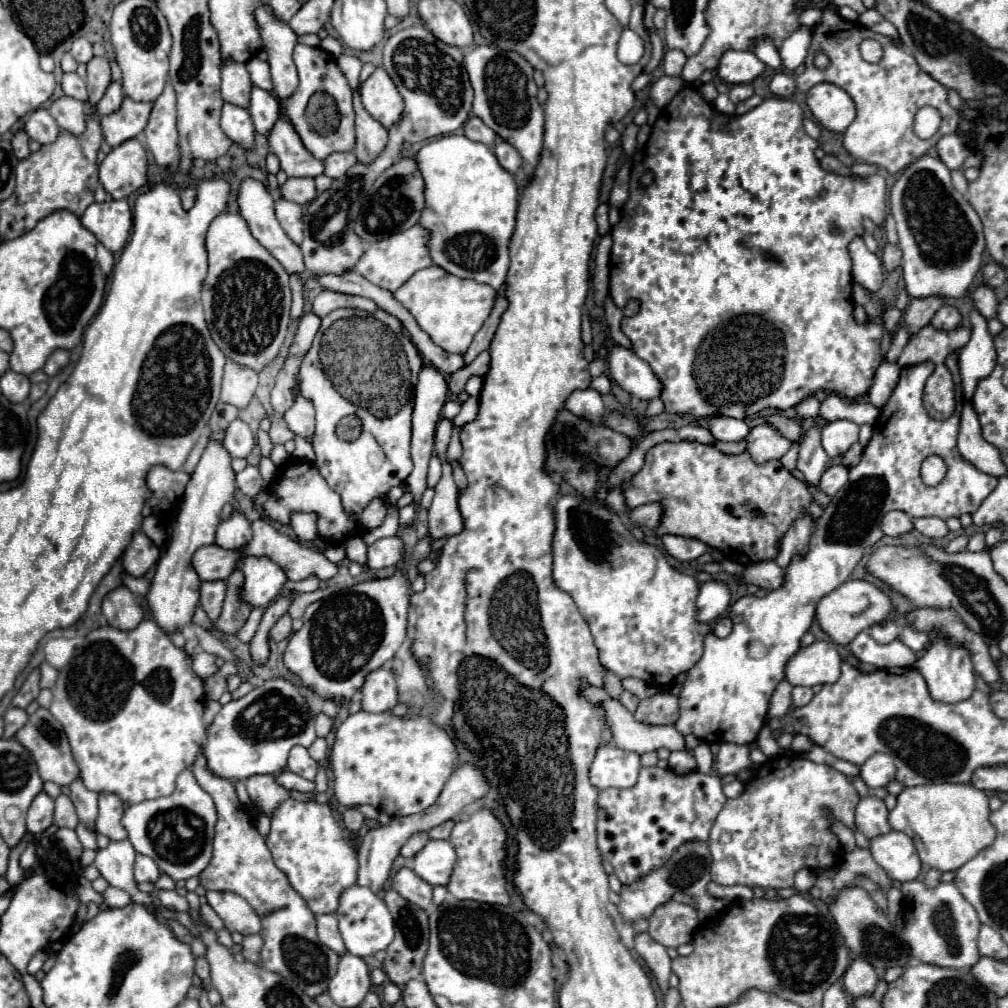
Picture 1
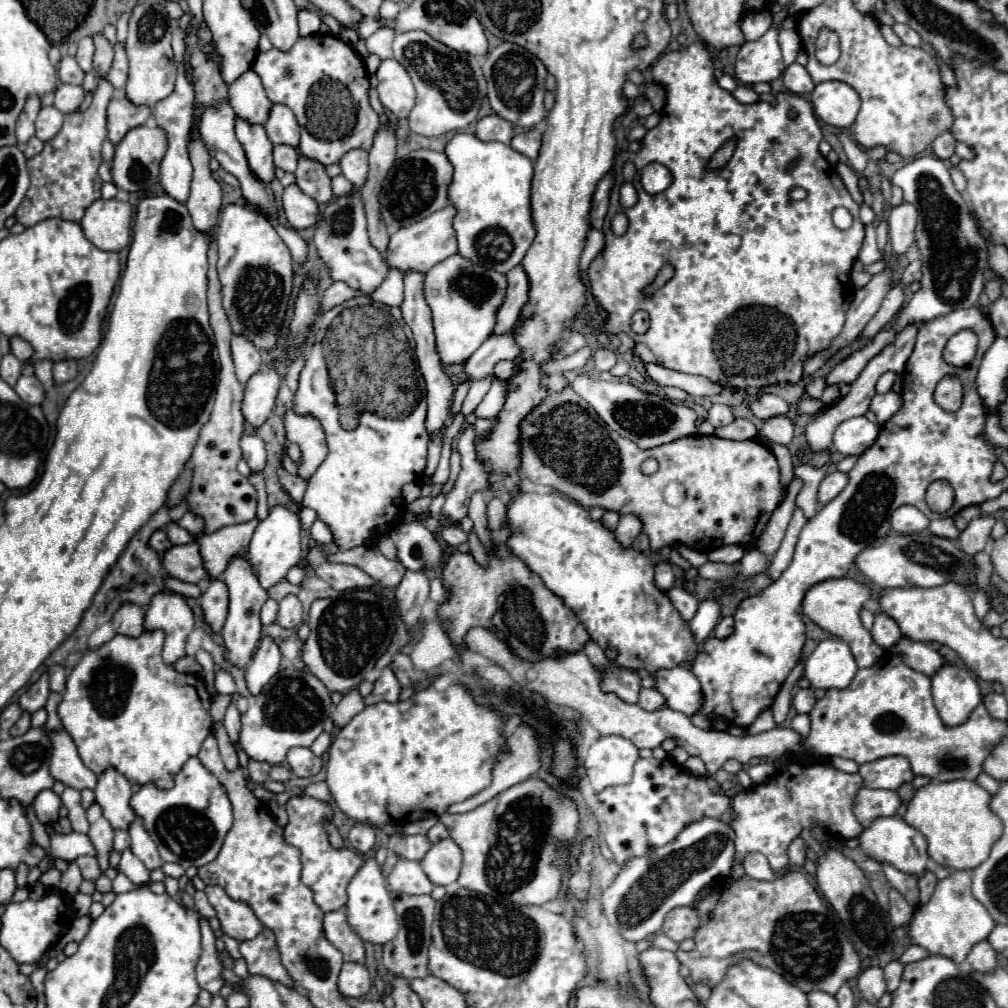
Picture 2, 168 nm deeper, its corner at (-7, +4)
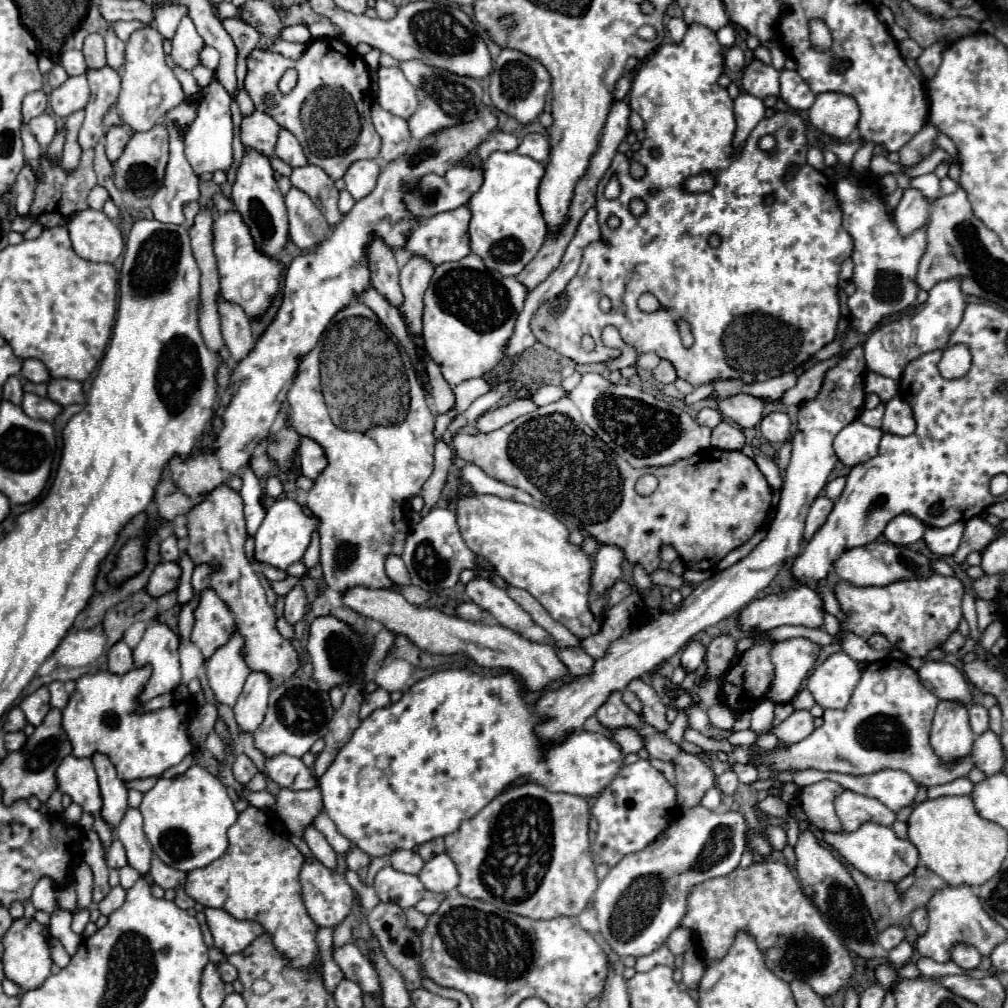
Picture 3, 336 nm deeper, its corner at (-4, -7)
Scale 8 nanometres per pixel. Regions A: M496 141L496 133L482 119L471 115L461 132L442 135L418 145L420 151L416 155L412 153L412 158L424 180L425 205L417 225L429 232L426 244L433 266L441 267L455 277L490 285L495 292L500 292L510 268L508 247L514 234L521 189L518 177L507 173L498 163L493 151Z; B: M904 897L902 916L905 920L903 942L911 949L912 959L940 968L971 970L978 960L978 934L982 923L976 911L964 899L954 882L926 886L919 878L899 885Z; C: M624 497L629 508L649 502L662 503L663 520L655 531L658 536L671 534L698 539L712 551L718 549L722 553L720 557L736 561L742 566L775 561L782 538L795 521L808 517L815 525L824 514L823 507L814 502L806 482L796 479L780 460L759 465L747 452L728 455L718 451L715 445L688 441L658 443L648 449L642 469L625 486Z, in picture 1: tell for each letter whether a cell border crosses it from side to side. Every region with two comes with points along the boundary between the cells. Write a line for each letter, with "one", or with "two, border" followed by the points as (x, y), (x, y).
A: two, border (461, 132), (470, 139), (483, 142), (492, 148)
B: one
C: one

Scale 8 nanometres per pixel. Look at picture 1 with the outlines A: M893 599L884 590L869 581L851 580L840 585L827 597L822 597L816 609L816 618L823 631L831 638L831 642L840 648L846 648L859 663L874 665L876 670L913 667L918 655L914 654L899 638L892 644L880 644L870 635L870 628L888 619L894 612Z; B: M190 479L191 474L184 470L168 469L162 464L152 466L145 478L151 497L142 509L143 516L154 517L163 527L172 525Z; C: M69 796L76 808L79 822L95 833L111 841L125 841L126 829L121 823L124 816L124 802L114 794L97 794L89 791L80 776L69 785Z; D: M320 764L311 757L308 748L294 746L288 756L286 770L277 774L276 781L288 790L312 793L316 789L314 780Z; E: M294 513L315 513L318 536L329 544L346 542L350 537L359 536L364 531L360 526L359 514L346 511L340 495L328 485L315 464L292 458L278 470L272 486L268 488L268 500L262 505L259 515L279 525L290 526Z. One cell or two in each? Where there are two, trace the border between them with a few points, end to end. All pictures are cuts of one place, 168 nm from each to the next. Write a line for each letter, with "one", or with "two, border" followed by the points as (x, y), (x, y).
A: two, border (868, 631), (866, 629), (862, 630), (846, 647)
B: one
C: two, border (99, 794), (97, 798), (98, 812), (94, 822), (95, 829)
D: two, border (286, 769), (299, 774), (312, 780)
E: one

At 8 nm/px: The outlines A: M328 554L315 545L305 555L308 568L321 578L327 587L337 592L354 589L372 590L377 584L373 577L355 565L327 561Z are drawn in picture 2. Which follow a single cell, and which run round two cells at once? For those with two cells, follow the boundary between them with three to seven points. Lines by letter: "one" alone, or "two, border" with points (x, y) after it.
A: one

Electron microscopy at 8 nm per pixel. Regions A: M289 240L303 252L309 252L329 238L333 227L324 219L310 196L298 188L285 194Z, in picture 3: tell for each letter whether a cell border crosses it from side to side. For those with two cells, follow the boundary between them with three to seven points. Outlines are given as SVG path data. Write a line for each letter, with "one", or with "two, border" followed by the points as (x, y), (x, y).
A: one

